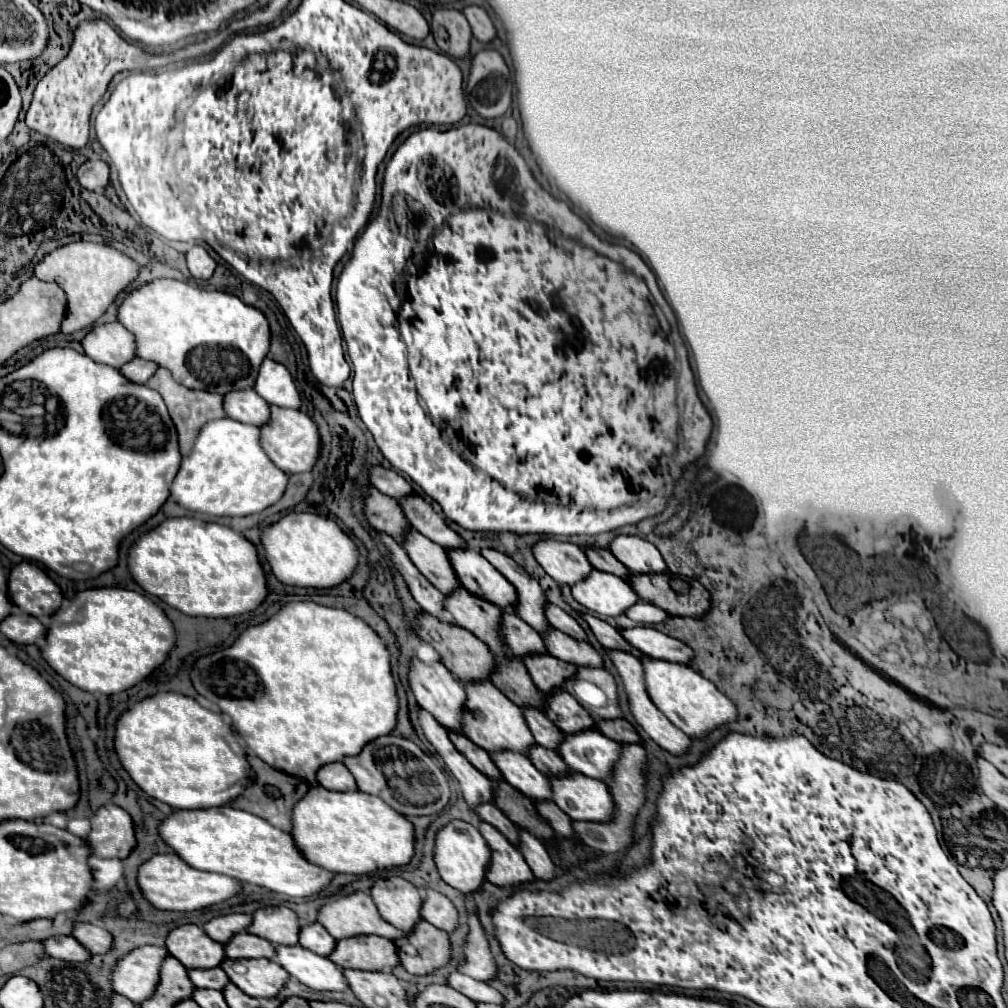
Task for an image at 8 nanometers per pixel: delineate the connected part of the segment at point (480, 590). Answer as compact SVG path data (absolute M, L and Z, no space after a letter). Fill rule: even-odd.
M462 548L462 550L448 550L450 562L458 574L458 580L470 594L484 598L502 610L514 610L518 604L518 594L514 586L486 560L482 554Z

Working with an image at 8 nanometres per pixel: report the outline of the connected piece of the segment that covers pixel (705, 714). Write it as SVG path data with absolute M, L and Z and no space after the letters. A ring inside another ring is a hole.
M644 658L642 666L644 666L650 698L666 714L666 718L690 738L702 740L708 734L712 734L716 728L738 720L738 710L734 702L730 702L726 694L722 694L710 680L694 672L690 666L682 666L666 660L652 660L652 658Z

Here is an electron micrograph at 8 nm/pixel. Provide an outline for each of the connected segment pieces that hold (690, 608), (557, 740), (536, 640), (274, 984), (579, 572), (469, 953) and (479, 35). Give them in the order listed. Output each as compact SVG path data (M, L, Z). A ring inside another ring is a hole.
M634 574L630 586L636 590L640 600L662 608L672 616L704 618L712 608L710 592L698 580L690 580L690 592L686 594L672 590L668 574Z
M524 708L524 718L536 738L536 742L548 750L558 752L558 746L562 744L562 740L566 738L566 734L562 734L562 730L558 730L558 726L554 726L554 722L550 722L550 718L546 718L546 714L542 714L536 708Z
M504 614L504 638L508 648L518 656L548 654L544 638L516 614Z
M250 958L250 960L226 960L222 962L222 970L230 976L230 980L248 996L254 998L274 998L288 982L286 970L278 966L274 960L266 958Z
M556 538L542 540L534 546L534 556L540 566L550 574L558 584L574 586L590 574L592 564L586 558L586 552L570 542L560 542Z
M470 916L470 934L464 946L464 956L466 956L466 962L458 966L462 974L468 974L484 982L496 978L498 966L490 952L490 942L484 932L484 926L476 916Z
M468 6L464 10L464 16L468 18L476 40L488 44L488 42L492 42L496 38L496 34L498 34L496 32L496 26L494 26L490 14L484 8L480 8L480 6Z

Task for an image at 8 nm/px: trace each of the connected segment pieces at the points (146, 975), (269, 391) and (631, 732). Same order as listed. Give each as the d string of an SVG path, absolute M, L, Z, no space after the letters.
M142 946L132 950L126 958L118 960L112 972L114 990L134 1002L152 998L166 956L170 956L168 948L160 946Z
M270 358L264 360L254 390L270 404L276 404L280 408L300 408L302 404L300 392L288 368Z
M598 720L598 730L620 744L642 744L636 728L628 720Z

